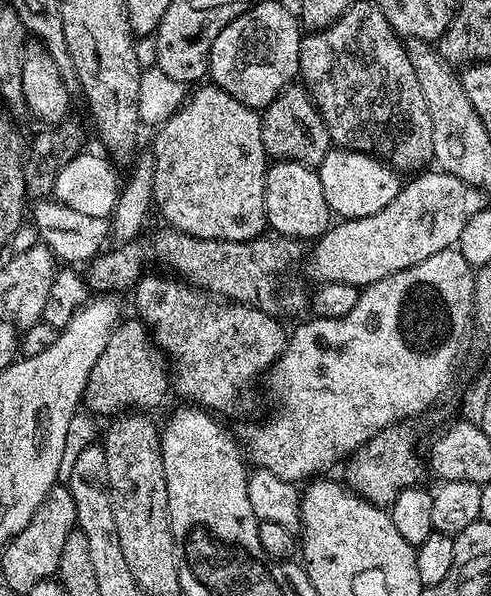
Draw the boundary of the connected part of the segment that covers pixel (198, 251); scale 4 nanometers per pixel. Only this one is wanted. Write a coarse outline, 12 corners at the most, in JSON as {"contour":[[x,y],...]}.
{"contour":[[163,230],[86,266],[99,295],[130,290],[147,257],[188,285],[272,315],[305,297],[305,251],[274,231],[248,241]]}

